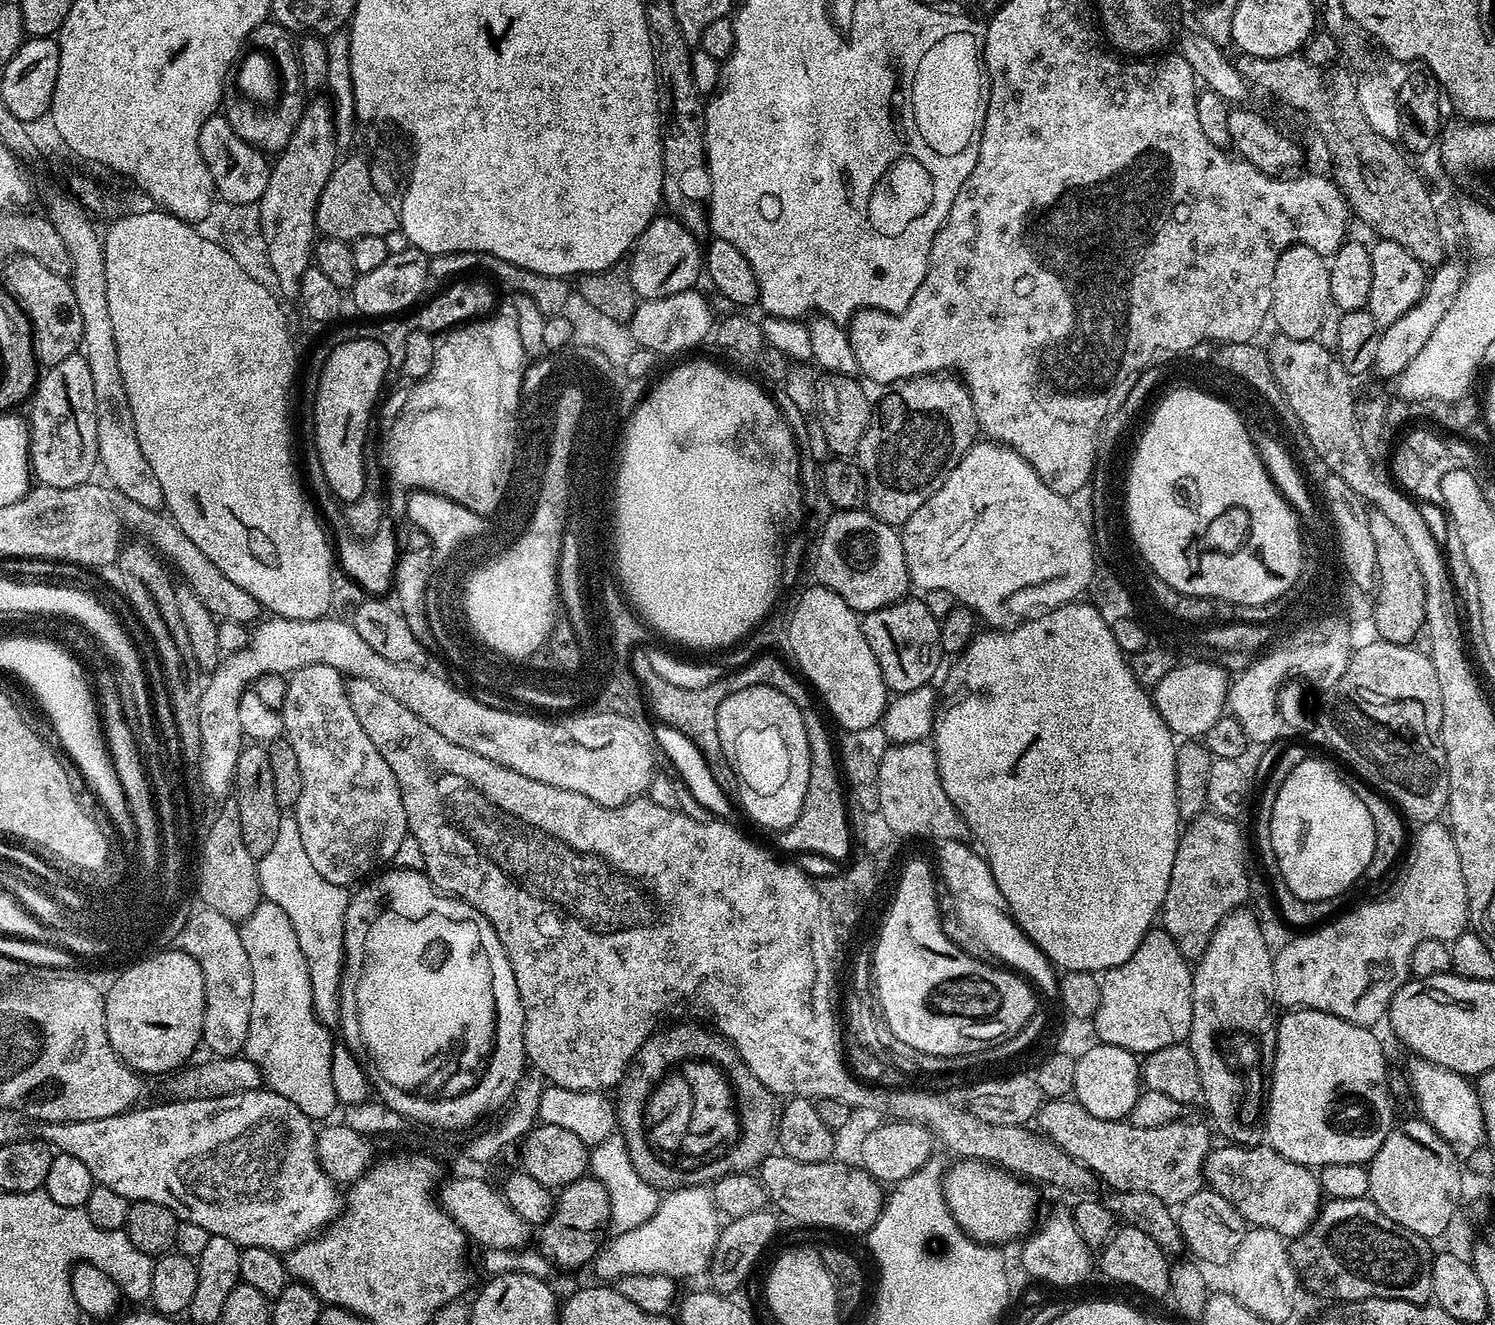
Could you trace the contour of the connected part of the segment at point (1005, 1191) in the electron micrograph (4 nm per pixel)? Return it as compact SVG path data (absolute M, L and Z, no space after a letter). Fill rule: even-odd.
M957 1159L955 1163L944 1174L944 1201L965 1234L979 1244L1004 1246L1007 1240L1019 1241L1033 1231L1038 1215L1031 1183L982 1160Z

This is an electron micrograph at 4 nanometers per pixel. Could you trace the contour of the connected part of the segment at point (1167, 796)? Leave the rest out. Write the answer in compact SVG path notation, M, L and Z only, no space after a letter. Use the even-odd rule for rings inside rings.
M1073 602L1063 604L1061 608L1052 608L1032 620L1017 624L1011 630L984 630L988 632L981 631L976 635L968 644L968 647L955 657L956 665L949 670L948 677L944 680L944 692L942 688L942 695L939 697L936 710L936 721L932 724L930 740L936 750L936 761L938 762L938 774L942 782L942 790L946 790L950 802L954 802L960 816L968 824L969 833L974 837L974 840L976 836L977 841L975 840L975 843L982 849L982 855L994 874L994 882L998 886L998 890L1002 890L1002 898L1007 902L1008 911L1012 913L1018 927L1040 947L1040 951L1052 961L1057 969L1064 972L1086 971L1103 974L1109 968L1122 966L1122 962L1126 962L1126 958L1130 958L1130 954L1134 954L1134 950L1138 950L1144 935L1157 923L1160 907L1166 898L1166 886L1170 886L1170 870L1174 870L1174 854L1180 845L1182 821L1178 810L1178 802L1176 801L1176 749L1178 744L1174 739L1174 733L1166 726L1162 714L1158 714L1156 703L1153 702L1149 689L1143 688L1134 678L1129 657L1120 649L1118 642L1114 642L1109 617L1104 617L1105 613L1097 608L1095 603L1084 603Z

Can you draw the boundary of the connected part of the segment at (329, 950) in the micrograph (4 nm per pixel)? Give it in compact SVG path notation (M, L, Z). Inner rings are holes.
M281 815L278 822L278 838L274 846L259 857L257 866L260 890L265 901L284 910L297 934L298 945L309 966L313 984L313 1008L317 1018L332 1026L340 1018L340 989L344 975L344 919L348 909L350 892L345 885L326 882L318 870L314 870L310 857L302 847L302 834L298 834L295 815Z

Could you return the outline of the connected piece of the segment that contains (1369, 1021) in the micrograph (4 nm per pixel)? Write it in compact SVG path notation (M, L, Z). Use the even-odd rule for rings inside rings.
M1443 823L1425 824L1411 837L1406 852L1408 865L1396 880L1396 885L1381 900L1368 900L1345 916L1337 915L1319 925L1315 930L1296 934L1281 952L1275 953L1274 982L1276 999L1285 1009L1309 1008L1334 1014L1351 1024L1376 1026L1388 1014L1388 1007L1401 986L1408 981L1412 967L1410 954L1414 946L1427 940L1451 942L1469 931L1468 891L1462 878L1462 862L1458 862L1458 850L1454 846L1451 831Z

